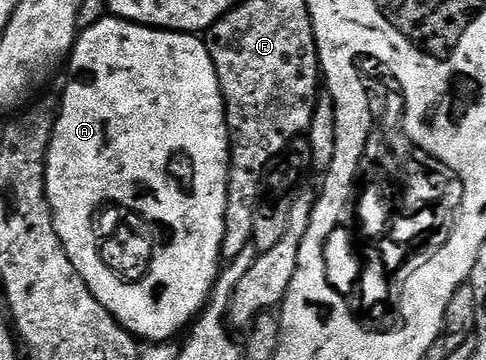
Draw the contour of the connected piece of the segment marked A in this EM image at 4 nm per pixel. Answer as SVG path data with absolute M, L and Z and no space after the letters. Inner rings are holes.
M108 16L76 37L75 46L69 55L70 66L71 83L63 90L63 103L58 103L55 131L47 153L47 203L53 216L53 228L57 228L57 240L61 240L61 248L65 248L65 256L69 256L69 264L73 264L81 280L85 280L85 288L93 292L93 300L97 300L97 304L101 304L101 308L105 308L105 312L109 312L109 316L113 316L117 324L121 324L121 328L125 328L132 336L144 343L166 343L174 339L174 334L181 333L183 329L184 333L203 313L207 299L211 297L211 289L215 287L215 282L219 278L223 258L227 172L231 164L231 140L227 137L227 113L223 103L223 93L217 80L217 72L213 68L213 60L207 51L206 41L194 33L160 30L153 26L141 26L137 22L128 22L122 18ZM106 202L112 202L115 206L124 206L132 215L147 219L152 227L159 229L160 226L163 229L161 244L156 245L155 255L151 257L150 270L144 278L139 278L135 282L127 282L121 276L114 274L103 259L99 234L95 231L94 218L95 213Z

